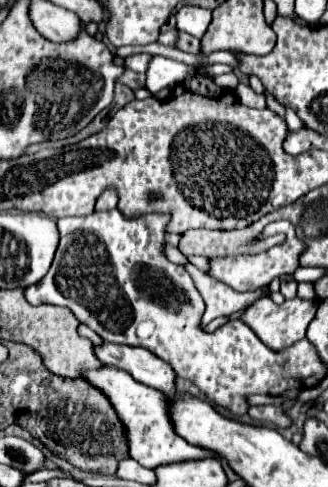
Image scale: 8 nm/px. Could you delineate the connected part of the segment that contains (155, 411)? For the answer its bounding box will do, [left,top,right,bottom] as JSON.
[83,366,217,470]

